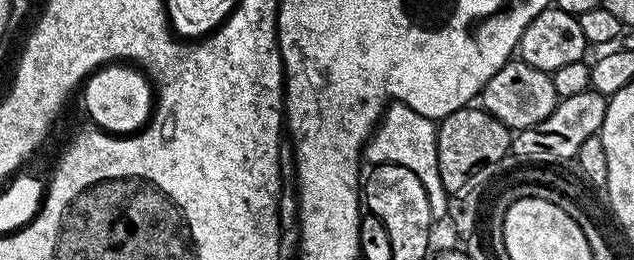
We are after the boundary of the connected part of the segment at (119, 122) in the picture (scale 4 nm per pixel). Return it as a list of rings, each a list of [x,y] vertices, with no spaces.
[[[109,63],[100,66],[84,82],[83,101],[94,126],[113,135],[130,135],[146,125],[154,108],[154,90],[150,78],[136,66]]]

